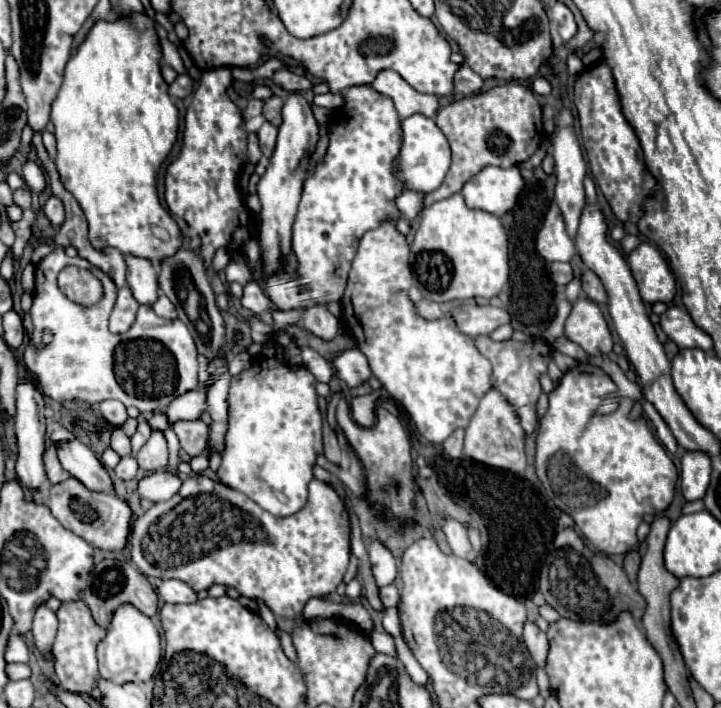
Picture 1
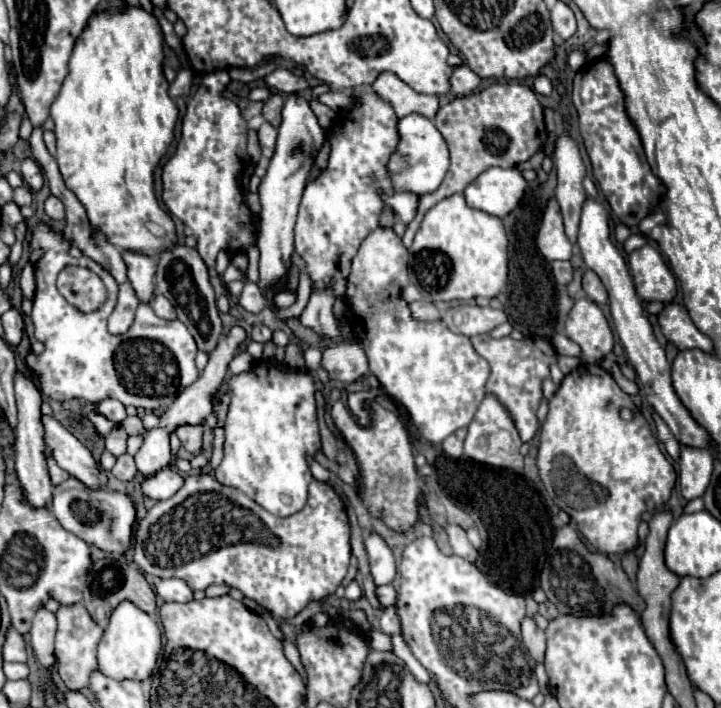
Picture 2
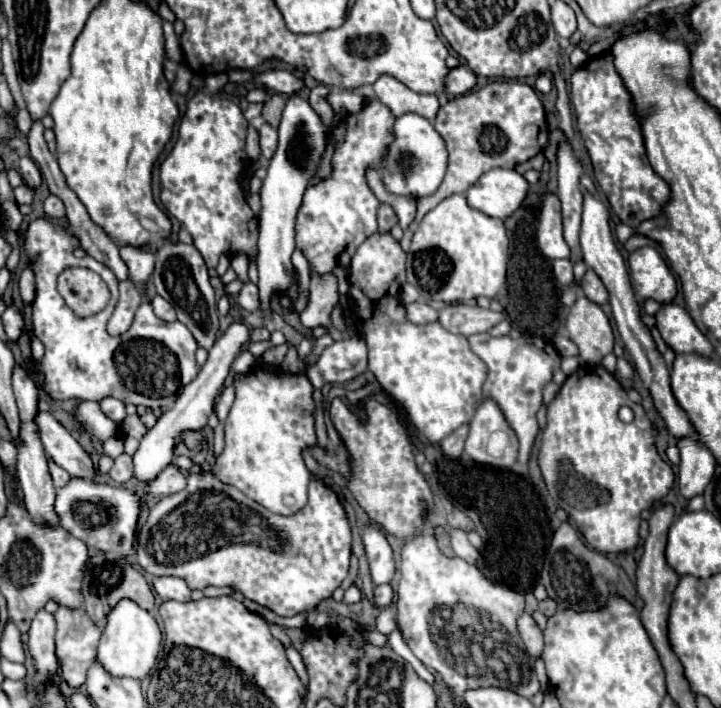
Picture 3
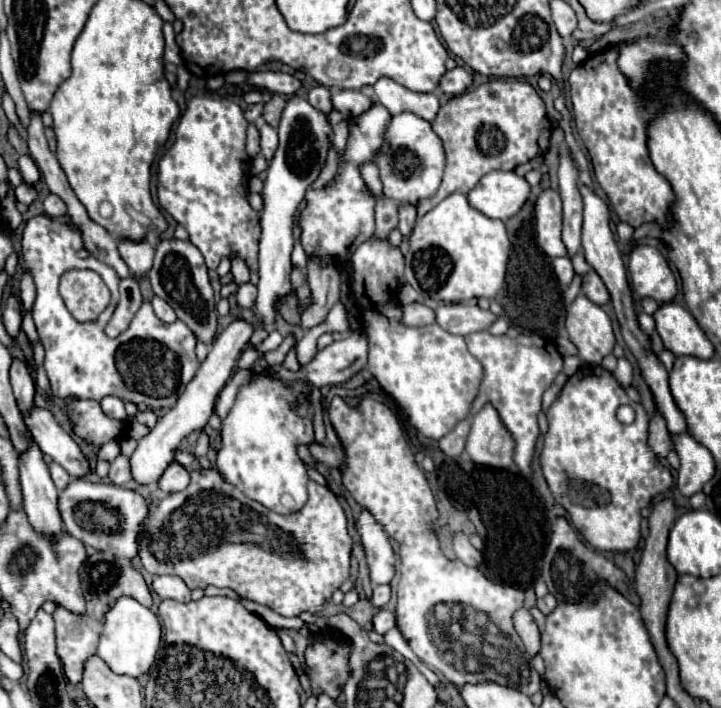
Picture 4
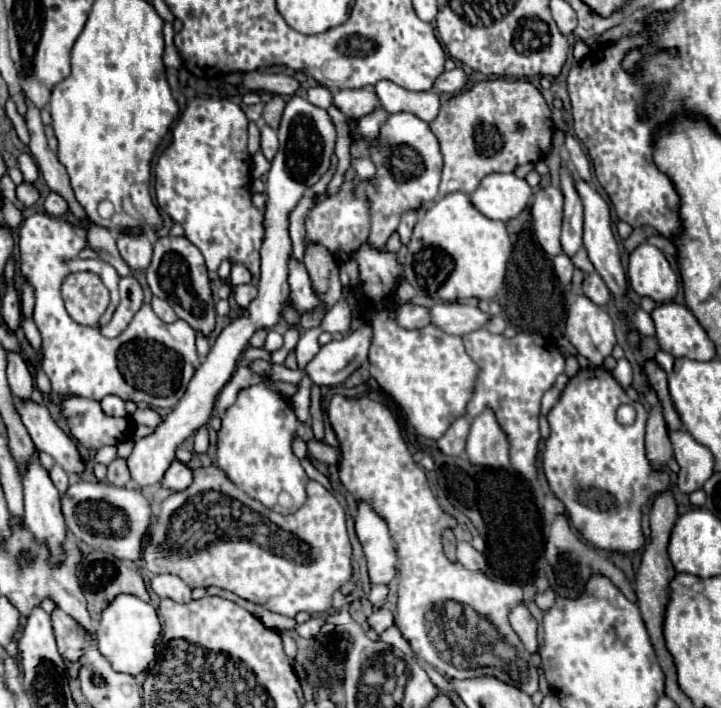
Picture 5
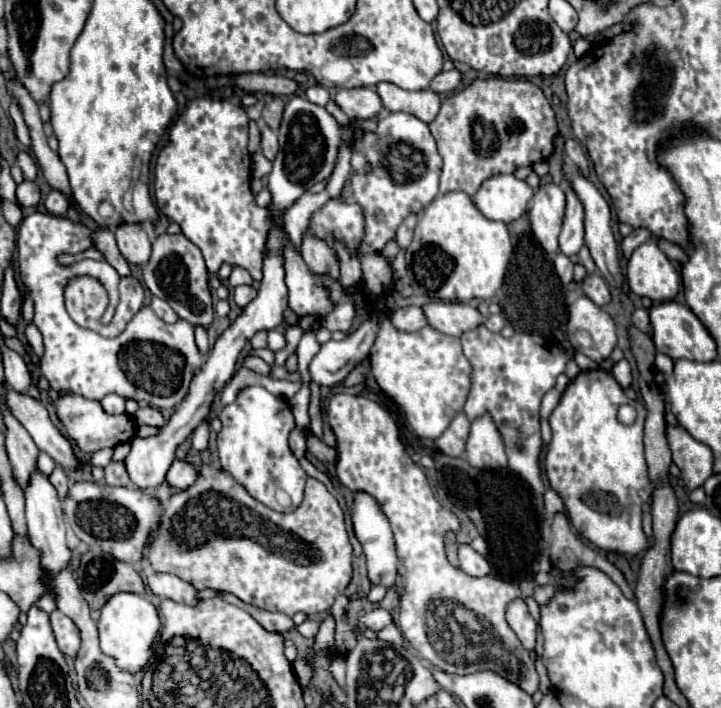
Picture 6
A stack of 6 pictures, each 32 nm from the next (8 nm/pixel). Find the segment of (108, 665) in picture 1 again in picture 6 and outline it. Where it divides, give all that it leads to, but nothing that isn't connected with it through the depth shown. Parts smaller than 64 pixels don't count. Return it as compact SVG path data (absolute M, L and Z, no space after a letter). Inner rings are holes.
M116 592L112 594L100 610L98 618L98 634L100 634L100 650L112 658L116 658L118 666L128 672L142 670L152 656L152 642L160 630L160 618L154 604L134 592Z

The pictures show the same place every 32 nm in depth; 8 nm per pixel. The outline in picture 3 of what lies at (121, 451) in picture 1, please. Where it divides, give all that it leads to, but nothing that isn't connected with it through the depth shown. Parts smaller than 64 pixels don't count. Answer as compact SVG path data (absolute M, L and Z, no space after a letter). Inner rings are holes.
M116 434L116 438L110 438L108 442L104 442L104 456L110 456L112 460L118 458L122 454L122 436Z

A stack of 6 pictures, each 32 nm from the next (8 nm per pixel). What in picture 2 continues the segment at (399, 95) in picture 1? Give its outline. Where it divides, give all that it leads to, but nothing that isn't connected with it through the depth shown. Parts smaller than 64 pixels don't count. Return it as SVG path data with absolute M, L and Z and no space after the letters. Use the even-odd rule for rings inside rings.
M382 72L372 84L372 88L384 102L388 102L394 108L398 118L416 112L432 120L438 112L438 96L418 94L390 72Z

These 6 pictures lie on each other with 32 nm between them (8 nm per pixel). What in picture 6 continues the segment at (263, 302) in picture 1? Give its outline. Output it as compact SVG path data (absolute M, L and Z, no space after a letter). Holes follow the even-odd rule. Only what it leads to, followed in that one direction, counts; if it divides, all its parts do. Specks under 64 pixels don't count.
M238 286L234 290L234 296L236 296L236 304L240 308L244 308L250 300L254 300L254 288L252 286Z

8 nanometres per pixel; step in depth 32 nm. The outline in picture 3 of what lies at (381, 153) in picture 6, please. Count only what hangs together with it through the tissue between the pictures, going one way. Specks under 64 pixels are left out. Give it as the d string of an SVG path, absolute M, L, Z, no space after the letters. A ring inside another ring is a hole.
M402 114L394 120L392 136L394 140L386 148L386 156L382 158L382 180L386 190L394 196L406 196L412 200L434 194L444 178L448 154L444 140L440 138L440 134L436 134L432 122L420 118L418 114ZM380 204L378 206L378 232L386 234L392 230L392 226L398 224L396 210L390 204Z

